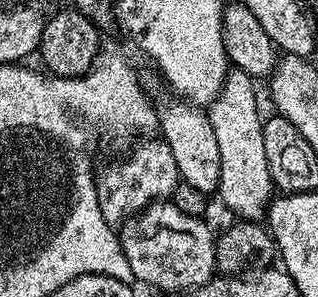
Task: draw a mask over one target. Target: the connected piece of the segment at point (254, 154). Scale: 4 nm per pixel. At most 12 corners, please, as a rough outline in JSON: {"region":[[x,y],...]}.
{"region":[[225,76],[207,114],[216,194],[245,221],[275,195],[254,76]]}

